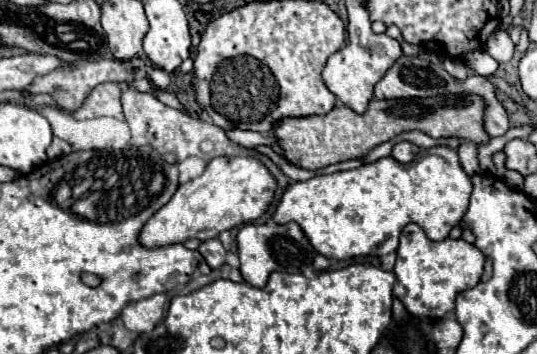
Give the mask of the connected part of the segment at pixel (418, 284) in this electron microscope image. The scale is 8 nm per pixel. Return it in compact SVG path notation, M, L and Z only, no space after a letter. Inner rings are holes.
M407 224L399 238L397 262L393 274L397 278L393 294L403 302L409 314L419 318L441 318L455 310L455 298L459 292L473 288L483 274L483 254L473 246L459 240L445 238L433 242L425 236L423 228L417 224Z

